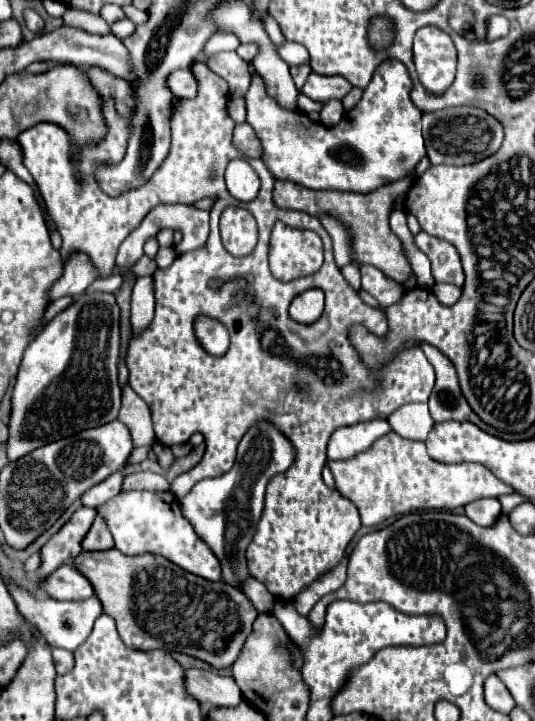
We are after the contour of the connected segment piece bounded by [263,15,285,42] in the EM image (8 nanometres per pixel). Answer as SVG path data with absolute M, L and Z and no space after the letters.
M267 15L267 19L263 21L263 25L272 42L285 41L285 38L281 33L279 25L275 23L275 19L273 19L273 17L269 17L269 15Z

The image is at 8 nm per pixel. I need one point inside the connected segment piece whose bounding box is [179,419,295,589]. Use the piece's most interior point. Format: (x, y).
(224, 511)

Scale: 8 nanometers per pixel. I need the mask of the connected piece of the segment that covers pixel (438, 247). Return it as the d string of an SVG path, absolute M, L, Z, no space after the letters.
M424 231L414 236L414 241L423 253L431 261L431 273L435 283L457 283L457 287L463 287L463 269L461 259L455 247L443 239L437 239Z

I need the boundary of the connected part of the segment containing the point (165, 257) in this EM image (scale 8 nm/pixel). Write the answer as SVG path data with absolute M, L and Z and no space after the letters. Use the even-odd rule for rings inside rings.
M173 247L159 249L159 253L157 253L157 257L155 257L155 261L157 261L159 267L169 267L169 265L173 263L173 259L175 259L175 251L173 251Z

